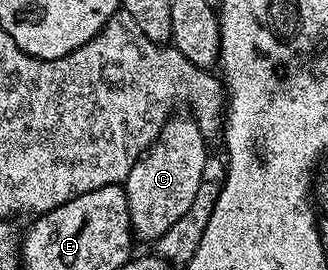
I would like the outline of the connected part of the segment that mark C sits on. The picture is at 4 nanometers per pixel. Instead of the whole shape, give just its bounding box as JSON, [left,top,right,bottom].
[125,115,209,243]

